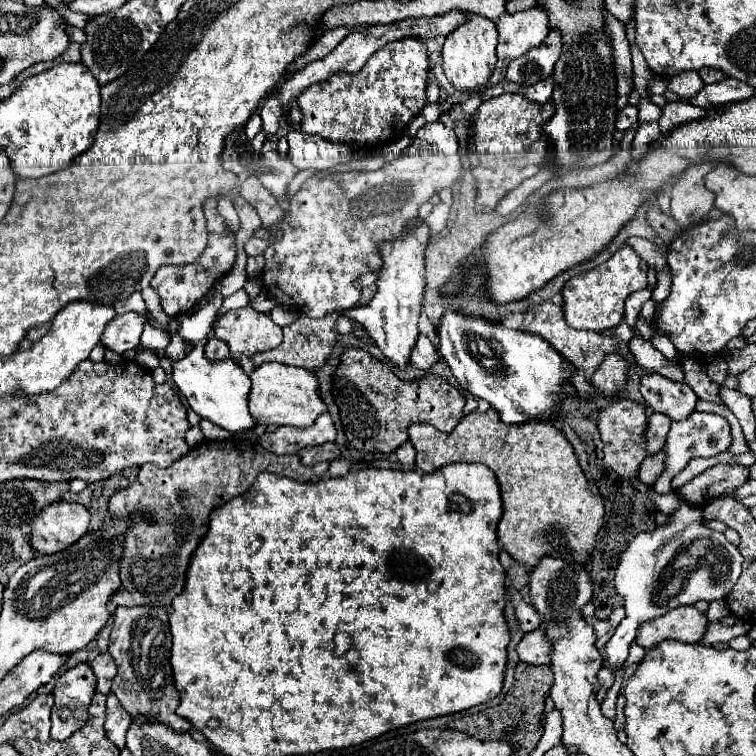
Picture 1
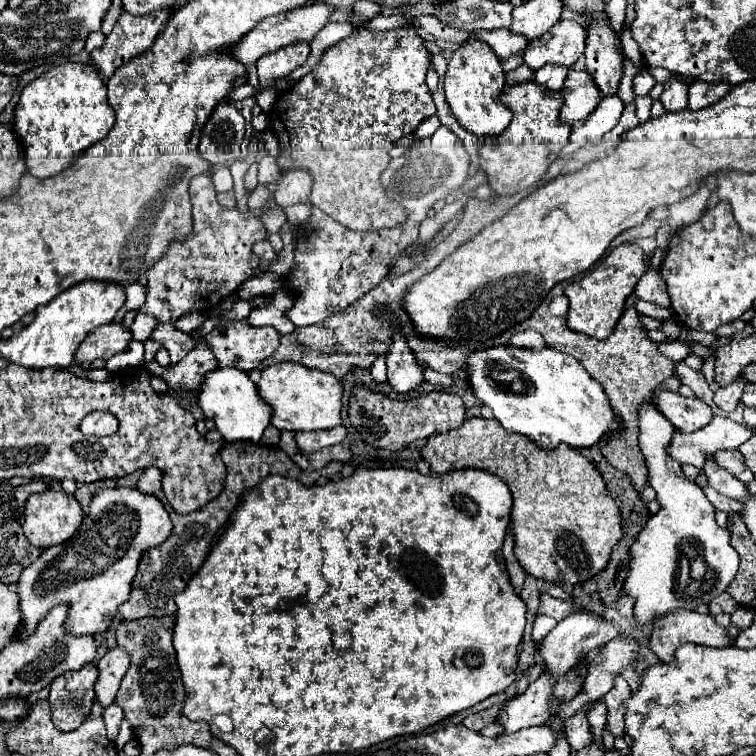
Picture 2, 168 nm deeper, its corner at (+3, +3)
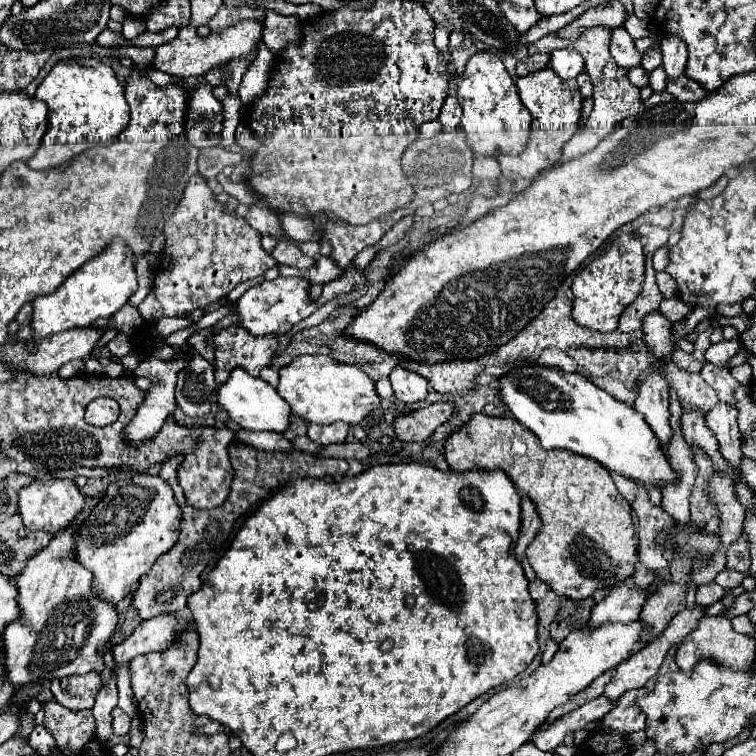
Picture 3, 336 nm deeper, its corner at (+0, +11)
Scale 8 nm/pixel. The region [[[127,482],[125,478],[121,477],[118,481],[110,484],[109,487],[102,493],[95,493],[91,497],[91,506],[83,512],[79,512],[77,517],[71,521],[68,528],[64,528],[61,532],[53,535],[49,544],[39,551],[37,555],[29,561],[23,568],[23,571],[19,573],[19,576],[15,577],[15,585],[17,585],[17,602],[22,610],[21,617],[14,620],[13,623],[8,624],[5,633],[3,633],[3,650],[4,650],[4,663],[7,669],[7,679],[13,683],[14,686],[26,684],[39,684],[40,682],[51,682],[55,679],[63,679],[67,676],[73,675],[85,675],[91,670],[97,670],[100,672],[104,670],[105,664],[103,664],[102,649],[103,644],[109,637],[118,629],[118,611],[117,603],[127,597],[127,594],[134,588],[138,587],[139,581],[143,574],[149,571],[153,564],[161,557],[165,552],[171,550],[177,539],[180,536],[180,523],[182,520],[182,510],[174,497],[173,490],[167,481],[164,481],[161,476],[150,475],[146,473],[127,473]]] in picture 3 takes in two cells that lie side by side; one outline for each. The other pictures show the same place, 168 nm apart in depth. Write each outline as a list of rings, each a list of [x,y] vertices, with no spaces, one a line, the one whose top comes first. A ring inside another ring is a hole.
[[[148,473],[127,474],[127,482],[121,477],[103,491],[102,499],[91,509],[88,518],[76,533],[77,561],[92,572],[93,588],[98,596],[115,605],[123,597],[127,597],[134,587],[138,587],[141,576],[146,574],[165,552],[175,546],[180,536],[182,520],[182,510],[167,481],[161,476]]]
[[[95,493],[91,497],[91,506],[83,512],[79,512],[77,517],[71,521],[68,528],[64,528],[61,532],[53,535],[49,544],[39,551],[37,555],[29,561],[15,577],[15,585],[17,585],[17,602],[22,610],[21,617],[8,624],[5,633],[3,633],[3,650],[4,663],[7,669],[7,679],[14,686],[26,684],[39,684],[40,682],[51,682],[55,679],[63,679],[67,676],[85,675],[91,670],[100,672],[104,670],[102,649],[103,644],[118,629],[118,611],[115,604],[109,603],[108,600],[98,596],[93,588],[94,576],[88,568],[84,568],[77,561],[76,550],[76,533],[84,524],[86,519],[99,500],[102,499],[102,493]]]

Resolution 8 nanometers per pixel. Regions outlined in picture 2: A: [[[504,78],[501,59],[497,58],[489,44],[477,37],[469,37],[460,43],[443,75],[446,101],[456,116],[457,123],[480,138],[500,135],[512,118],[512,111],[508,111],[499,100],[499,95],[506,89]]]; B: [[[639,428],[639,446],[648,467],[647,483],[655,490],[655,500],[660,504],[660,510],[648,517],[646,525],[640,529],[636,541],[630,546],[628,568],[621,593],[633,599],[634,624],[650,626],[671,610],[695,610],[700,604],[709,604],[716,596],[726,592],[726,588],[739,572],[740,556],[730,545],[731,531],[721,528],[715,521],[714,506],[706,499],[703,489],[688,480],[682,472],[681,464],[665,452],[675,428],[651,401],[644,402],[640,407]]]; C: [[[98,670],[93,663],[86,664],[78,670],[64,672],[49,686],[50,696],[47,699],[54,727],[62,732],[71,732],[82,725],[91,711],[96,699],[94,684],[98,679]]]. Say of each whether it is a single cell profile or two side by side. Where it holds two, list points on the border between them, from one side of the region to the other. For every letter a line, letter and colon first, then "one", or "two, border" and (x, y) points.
A: one
B: one
C: one

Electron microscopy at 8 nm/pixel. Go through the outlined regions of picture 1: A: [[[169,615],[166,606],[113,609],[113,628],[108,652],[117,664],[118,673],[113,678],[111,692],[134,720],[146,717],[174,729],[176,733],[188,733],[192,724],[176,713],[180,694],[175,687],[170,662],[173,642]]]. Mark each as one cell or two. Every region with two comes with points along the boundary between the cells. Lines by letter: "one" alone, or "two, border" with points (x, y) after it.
A: one

